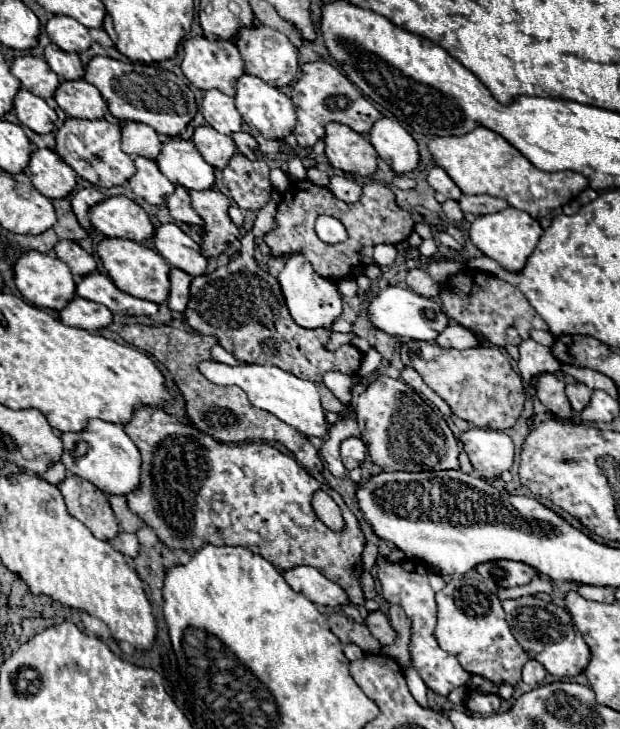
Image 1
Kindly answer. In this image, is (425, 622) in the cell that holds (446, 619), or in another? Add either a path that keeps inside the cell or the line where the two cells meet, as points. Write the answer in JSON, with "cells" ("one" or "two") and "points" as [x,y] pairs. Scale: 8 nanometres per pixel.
{"cells":"two","points":[[447,580],[445,588],[436,593],[437,613],[434,635],[439,646],[449,652],[449,654],[453,654],[459,660],[459,664],[472,675]]}

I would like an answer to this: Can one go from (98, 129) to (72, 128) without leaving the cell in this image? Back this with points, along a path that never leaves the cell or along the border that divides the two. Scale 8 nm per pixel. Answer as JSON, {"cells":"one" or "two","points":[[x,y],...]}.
{"cells":"one","points":[[75,125]]}

